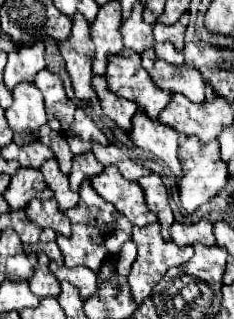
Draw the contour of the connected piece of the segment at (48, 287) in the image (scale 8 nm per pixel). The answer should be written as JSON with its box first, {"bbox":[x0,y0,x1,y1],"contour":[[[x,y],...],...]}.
{"bbox":[28,252,60,298],"contour":[[[38,252],[38,264],[34,268],[32,278],[28,280],[30,290],[38,296],[38,298],[46,298],[46,296],[58,296],[60,294],[60,284],[56,280],[56,276],[50,272],[48,268],[48,256],[44,252]]]}

